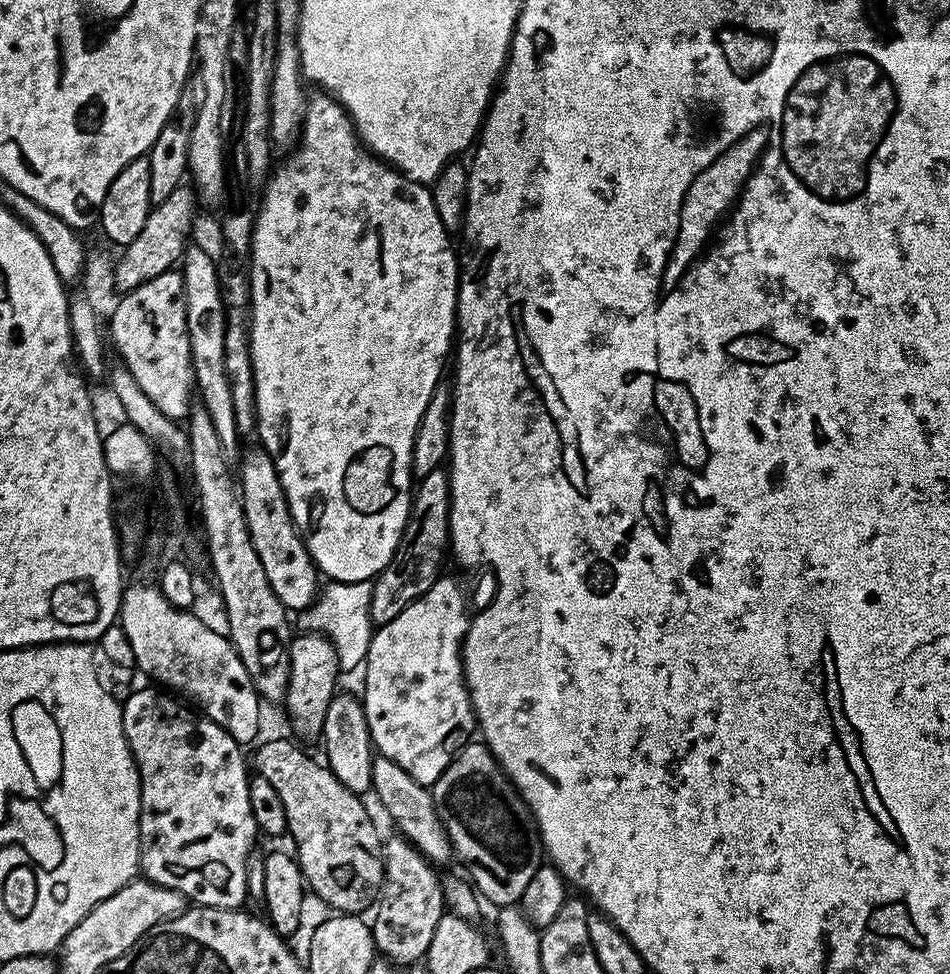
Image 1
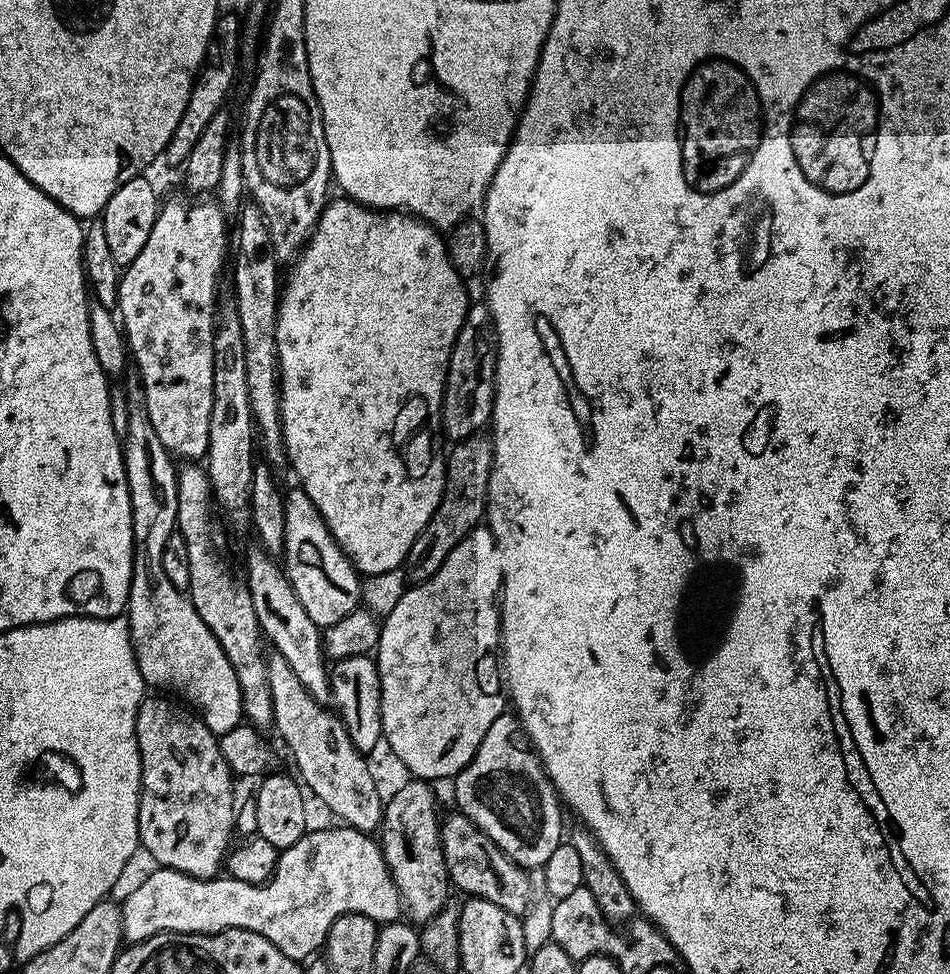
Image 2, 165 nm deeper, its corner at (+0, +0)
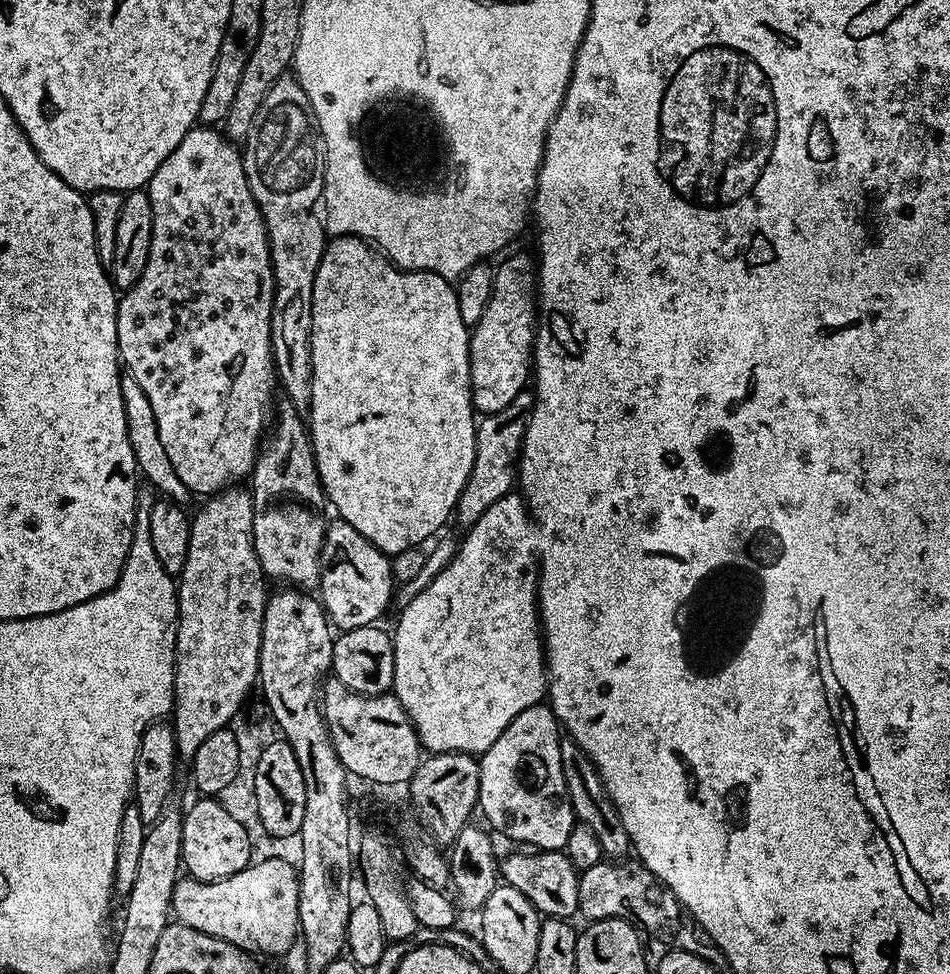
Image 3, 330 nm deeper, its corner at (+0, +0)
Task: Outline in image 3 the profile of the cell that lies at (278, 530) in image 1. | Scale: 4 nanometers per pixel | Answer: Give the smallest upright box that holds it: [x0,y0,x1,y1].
[318,518,394,632]

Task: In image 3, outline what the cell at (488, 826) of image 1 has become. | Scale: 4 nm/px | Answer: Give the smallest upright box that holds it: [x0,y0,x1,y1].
[479,702,577,852]

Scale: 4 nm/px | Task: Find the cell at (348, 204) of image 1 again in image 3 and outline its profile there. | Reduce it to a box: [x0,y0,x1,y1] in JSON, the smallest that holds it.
[306,236,478,554]

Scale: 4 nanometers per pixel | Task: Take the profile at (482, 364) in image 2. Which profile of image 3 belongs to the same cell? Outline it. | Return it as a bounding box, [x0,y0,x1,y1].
[468,253,538,414]

